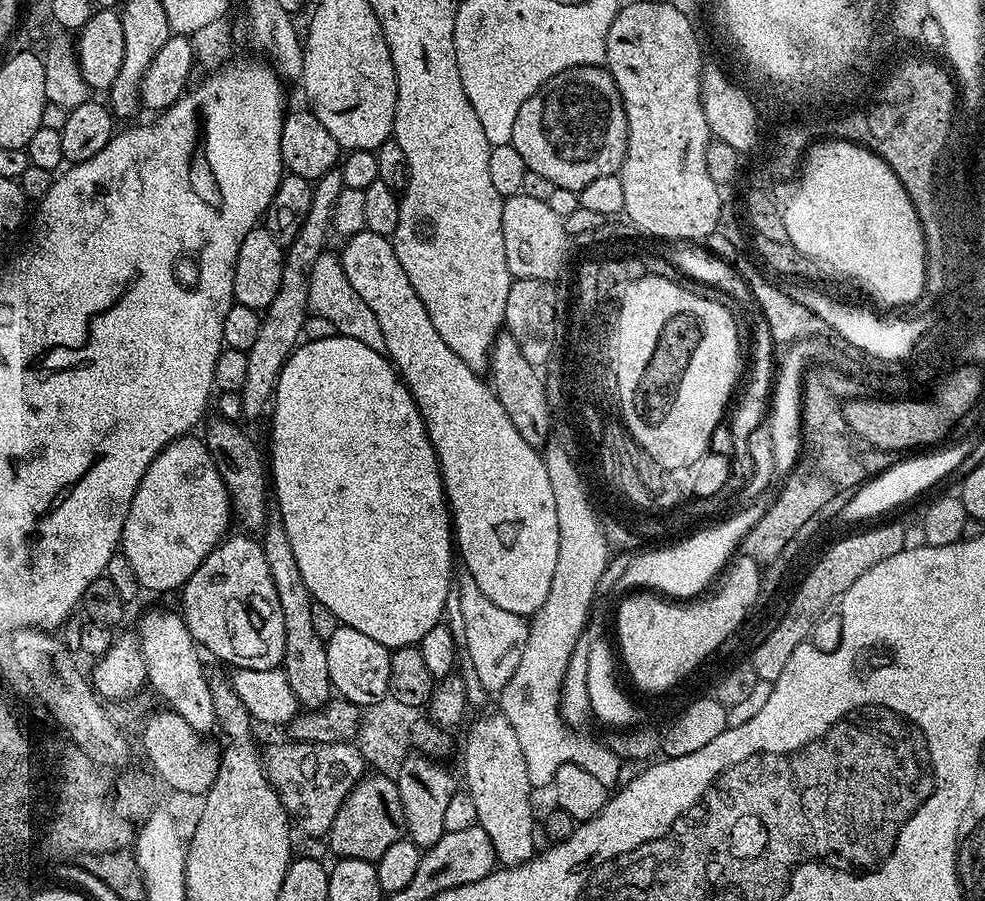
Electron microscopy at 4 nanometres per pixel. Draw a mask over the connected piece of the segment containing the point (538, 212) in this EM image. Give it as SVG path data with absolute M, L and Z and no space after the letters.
M526 195L507 197L502 206L502 246L506 246L506 266L518 280L559 281L560 271L568 260L570 237L566 234L564 217L550 210L547 200Z

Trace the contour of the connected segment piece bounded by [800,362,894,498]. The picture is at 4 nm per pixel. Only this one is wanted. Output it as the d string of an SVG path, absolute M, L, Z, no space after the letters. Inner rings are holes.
M817 363L815 366L809 367L804 373L802 395L800 397L800 422L812 420L812 434L814 432L818 434L818 436L814 436L814 440L816 438L822 440L820 446L818 446L818 442L814 442L816 448L820 448L820 452L816 450L814 456L816 456L816 464L820 462L820 468L826 468L826 470L816 472L816 474L828 474L834 480L832 493L837 498L851 493L866 480L894 463L894 456L891 451L868 450L866 451L868 453L863 456L852 445L853 437L850 435L848 418L842 404L840 408L840 400L849 402L857 397L858 392L856 388L852 388L852 380L844 380L844 372L840 376L836 376L836 366L833 366L831 363ZM843 492L846 493L843 494Z

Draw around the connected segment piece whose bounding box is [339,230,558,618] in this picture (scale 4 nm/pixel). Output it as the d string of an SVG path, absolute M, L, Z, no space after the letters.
M367 230L359 231L349 238L344 252L339 253L341 266L350 280L350 284L357 290L359 297L370 306L375 317L378 318L382 335L386 340L386 355L392 361L404 383L408 385L408 389L412 391L414 402L424 419L428 437L436 451L436 460L440 463L440 477L444 479L444 495L450 509L450 519L454 525L454 544L458 549L459 559L460 556L464 559L463 571L470 578L474 578L474 582L478 582L478 590L482 590L482 594L486 594L486 598L490 598L490 602L503 606L513 614L531 618L542 606L542 602L546 602L546 594L550 594L550 582L554 579L554 566L558 566L558 509L554 507L550 474L546 474L543 455L537 449L532 448L530 442L526 442L526 438L522 438L522 434L518 434L518 426L514 426L514 422L510 422L510 414L506 414L506 410L502 410L502 402L498 402L491 383L481 373L466 366L466 362L462 362L462 358L458 358L458 354L454 354L454 350L450 350L450 346L446 346L446 342L442 342L438 330L434 330L434 322L430 322L430 314L426 314L426 306L422 306L422 298L418 298L418 294L414 294L414 286L410 286L410 278L406 278L406 270L402 270L402 262L398 262L398 254L394 254L391 239Z

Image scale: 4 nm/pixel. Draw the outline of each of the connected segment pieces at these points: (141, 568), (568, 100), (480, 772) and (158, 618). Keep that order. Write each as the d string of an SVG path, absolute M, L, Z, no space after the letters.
M181 436L157 454L146 474L142 474L126 514L120 548L145 593L175 593L183 589L194 570L229 535L228 527L234 524L232 499L208 446L203 439L194 437Z
M578 66L554 74L554 78L547 80L534 94L530 94L530 98L526 98L526 102L522 102L518 118L514 118L512 145L514 150L518 150L522 162L526 162L528 171L550 178L556 188L579 193L589 182L617 175L628 149L628 123L618 86L607 67Z
M494 712L494 714L484 716L471 726L464 746L464 776L466 778L465 789L476 807L478 824L490 836L497 861L503 867L512 867L531 860L536 853L536 845L533 842L536 819L530 804L533 787L527 777L522 746L519 745L514 728L510 726L503 713Z
M179 611L148 612L140 622L138 631L140 649L148 671L147 683L165 700L171 711L178 713L192 729L208 734L216 728L214 698L210 676L204 673L204 664L200 661L201 649L190 634L183 615Z

